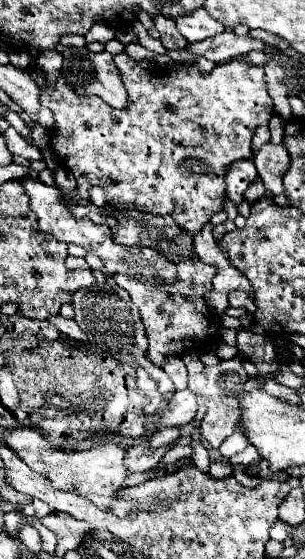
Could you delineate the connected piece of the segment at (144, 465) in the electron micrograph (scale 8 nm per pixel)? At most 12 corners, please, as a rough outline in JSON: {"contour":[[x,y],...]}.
{"contour":[[170,445],[128,447],[124,465],[130,473],[156,467]]}

